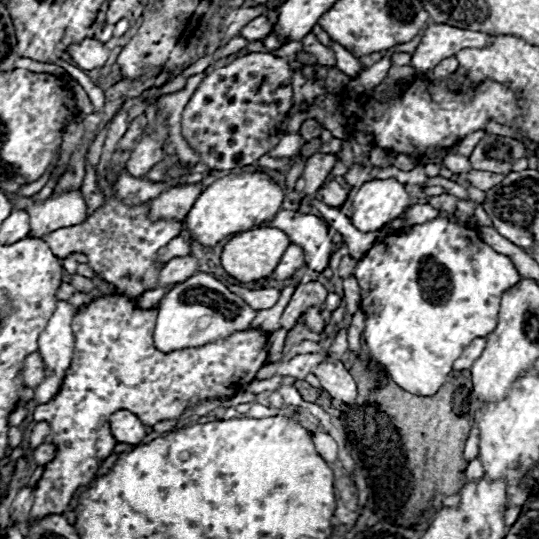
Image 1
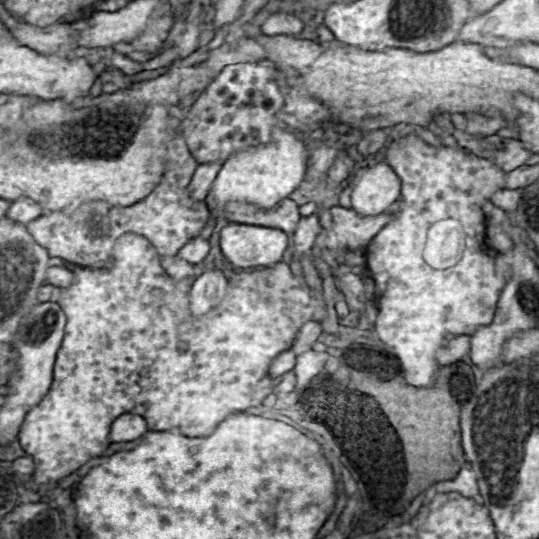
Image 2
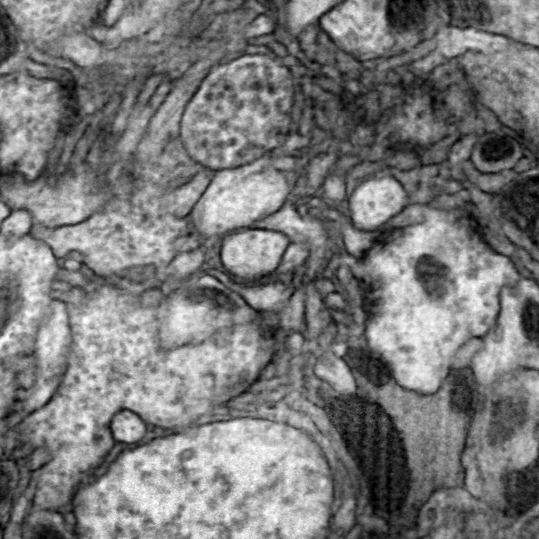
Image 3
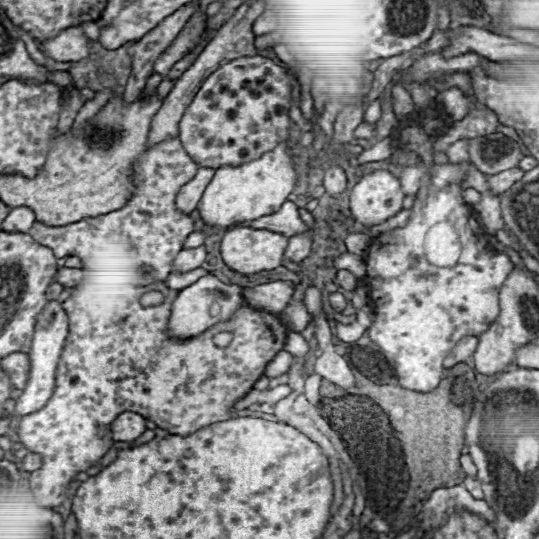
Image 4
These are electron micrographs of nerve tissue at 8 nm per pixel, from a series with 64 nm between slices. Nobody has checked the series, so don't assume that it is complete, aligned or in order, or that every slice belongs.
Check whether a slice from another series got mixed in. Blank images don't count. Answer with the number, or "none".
none

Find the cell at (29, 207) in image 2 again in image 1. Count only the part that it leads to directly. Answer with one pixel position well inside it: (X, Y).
(18, 227)

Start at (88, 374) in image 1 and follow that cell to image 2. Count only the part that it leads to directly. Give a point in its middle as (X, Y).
(130, 341)

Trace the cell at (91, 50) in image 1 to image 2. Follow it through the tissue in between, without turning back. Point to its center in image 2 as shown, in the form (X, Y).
(54, 40)

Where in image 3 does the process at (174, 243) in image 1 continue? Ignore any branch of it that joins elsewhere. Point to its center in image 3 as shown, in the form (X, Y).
(188, 243)

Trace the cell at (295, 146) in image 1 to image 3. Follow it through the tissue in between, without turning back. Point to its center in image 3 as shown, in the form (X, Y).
(295, 142)

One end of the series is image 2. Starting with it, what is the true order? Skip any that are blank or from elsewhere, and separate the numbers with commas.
2, 4, 3, 1

